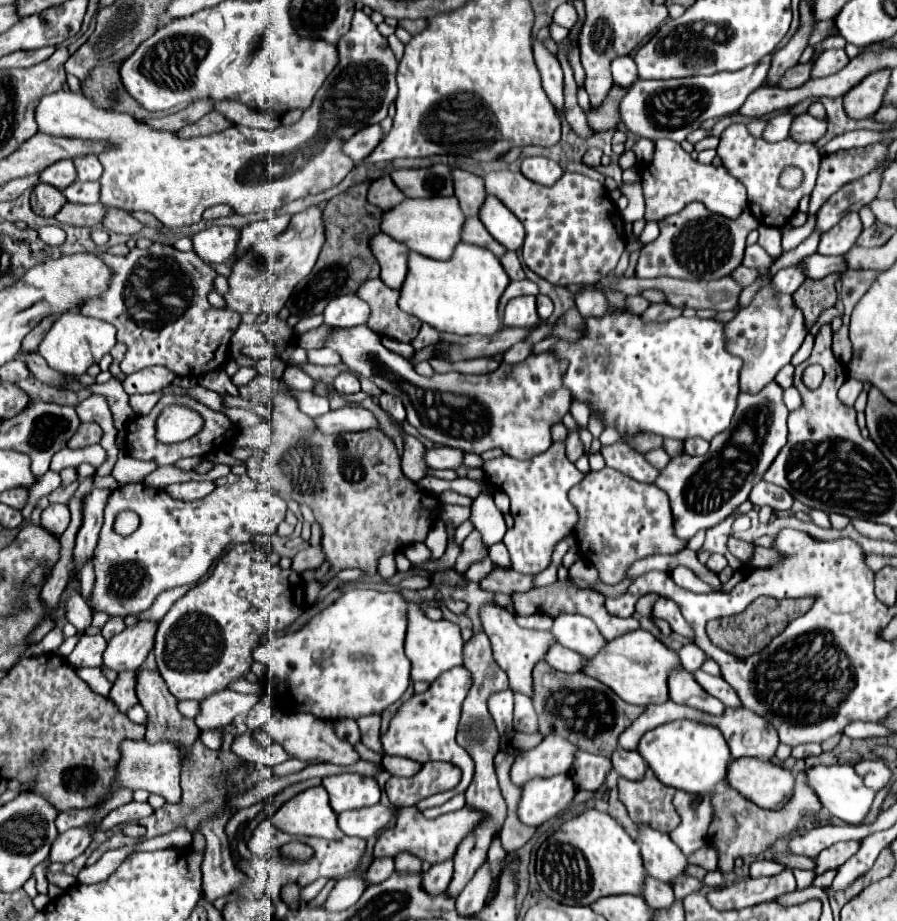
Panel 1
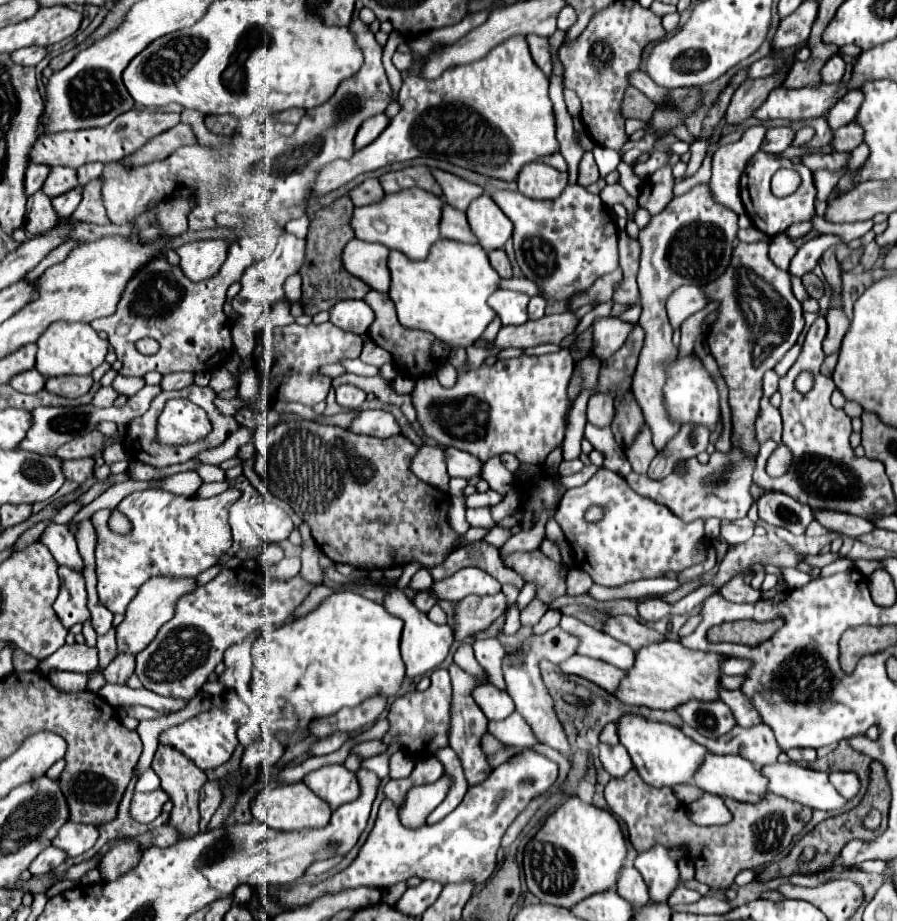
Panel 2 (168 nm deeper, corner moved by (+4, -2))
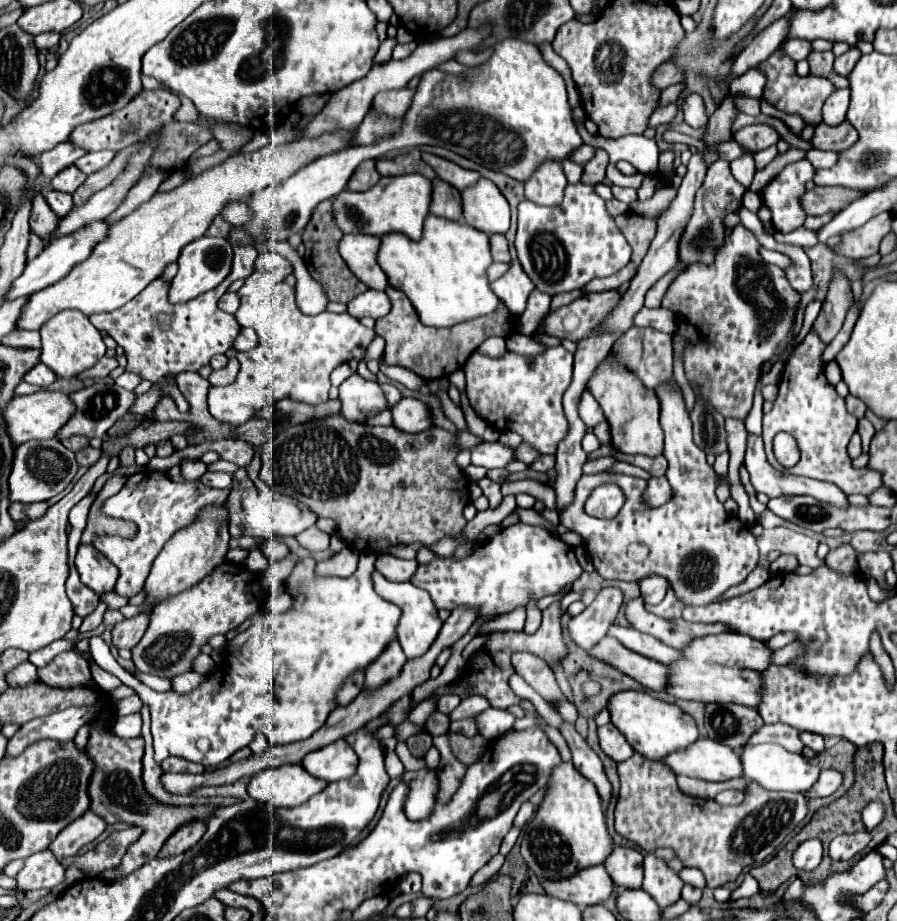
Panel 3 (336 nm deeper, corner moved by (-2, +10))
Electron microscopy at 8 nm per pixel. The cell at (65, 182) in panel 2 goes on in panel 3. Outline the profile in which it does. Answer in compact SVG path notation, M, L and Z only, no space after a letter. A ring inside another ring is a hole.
M71 164L67 170L61 170L61 172L51 180L51 188L73 194L75 188L77 188L85 178L87 178L87 176L85 176L83 172L79 172L79 168L77 168L75 164Z

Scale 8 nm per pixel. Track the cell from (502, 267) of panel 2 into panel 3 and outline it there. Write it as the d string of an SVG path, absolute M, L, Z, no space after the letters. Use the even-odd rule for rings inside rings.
M493 234L489 238L489 242L491 242L491 254L493 254L495 262L509 262L511 260L509 244L507 244L507 238L503 234Z

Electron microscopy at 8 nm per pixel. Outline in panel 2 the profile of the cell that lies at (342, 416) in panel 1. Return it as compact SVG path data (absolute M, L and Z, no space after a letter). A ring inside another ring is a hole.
M365 410L351 424L351 430L359 434L367 434L367 436L377 436L377 438L389 438L401 432L395 416L385 410Z

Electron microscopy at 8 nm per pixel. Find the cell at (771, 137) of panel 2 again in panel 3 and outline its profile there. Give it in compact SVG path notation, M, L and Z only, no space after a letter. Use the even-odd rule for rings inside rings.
M751 124L751 126L745 126L739 132L735 132L733 138L739 144L743 144L745 148L749 148L753 152L759 152L763 148L769 148L769 146L777 144L779 132L769 124Z

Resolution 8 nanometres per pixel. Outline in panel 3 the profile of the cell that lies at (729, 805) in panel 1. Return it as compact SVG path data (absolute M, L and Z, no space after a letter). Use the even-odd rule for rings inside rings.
M633 754L629 760L619 764L619 780L621 780L621 790L615 806L615 830L647 852L655 852L657 848L667 848L667 846L673 848L677 852L677 858L685 866L695 866L705 874L709 888L717 888L727 882L733 882L743 872L743 868L749 868L751 864L761 864L765 858L769 858L773 850L785 840L785 836L791 834L795 826L809 812L805 794L771 792L759 788L759 784L751 780L747 782L745 800L739 806L719 806L715 800L687 796L677 788L675 772L667 764L647 760L639 754Z

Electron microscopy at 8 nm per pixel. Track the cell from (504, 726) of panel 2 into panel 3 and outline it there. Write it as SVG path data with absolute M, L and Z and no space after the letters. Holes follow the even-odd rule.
M487 708L477 716L477 728L479 734L485 736L487 740L495 740L501 734L509 732L515 724L515 716L509 710L499 710L499 708Z

